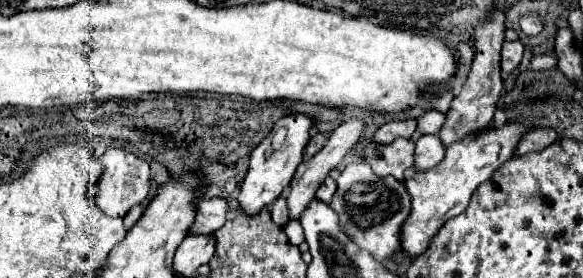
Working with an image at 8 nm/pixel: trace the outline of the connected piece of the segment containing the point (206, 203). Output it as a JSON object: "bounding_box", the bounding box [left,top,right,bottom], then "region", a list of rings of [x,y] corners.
{"bounding_box":[191,198,229,234],"region":[[[201,198],[197,200],[197,218],[191,226],[191,232],[195,234],[211,234],[219,230],[227,220],[229,204],[225,198]]]}

